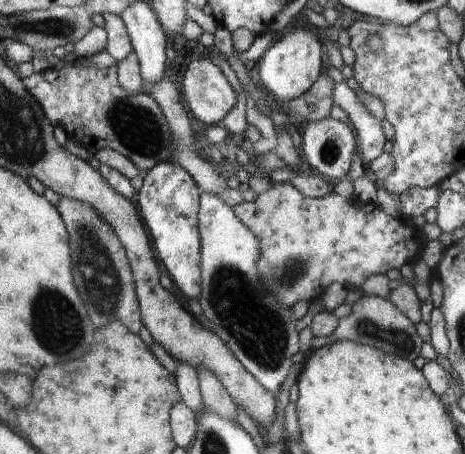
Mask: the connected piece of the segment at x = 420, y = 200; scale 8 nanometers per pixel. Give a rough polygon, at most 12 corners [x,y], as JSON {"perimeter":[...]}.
{"perimeter":[[438,185],[413,187],[395,198],[413,220],[436,207]]}

